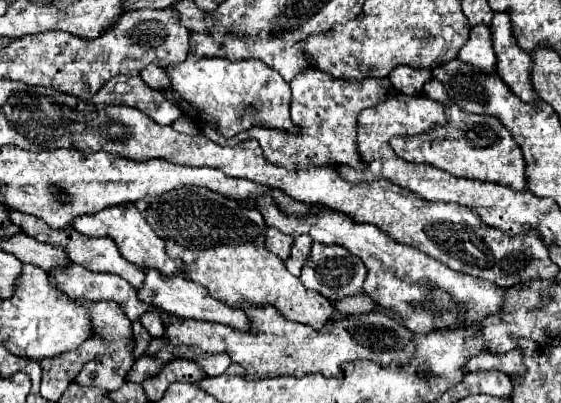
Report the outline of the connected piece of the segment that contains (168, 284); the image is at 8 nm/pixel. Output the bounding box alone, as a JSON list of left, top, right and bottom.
[136,268,250,330]

